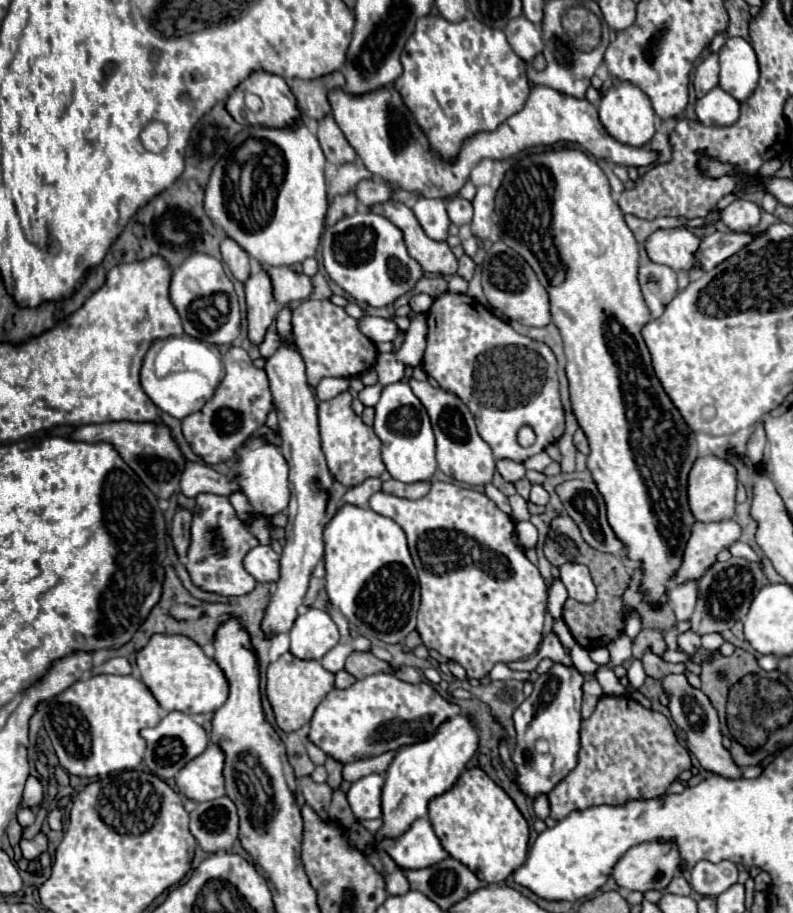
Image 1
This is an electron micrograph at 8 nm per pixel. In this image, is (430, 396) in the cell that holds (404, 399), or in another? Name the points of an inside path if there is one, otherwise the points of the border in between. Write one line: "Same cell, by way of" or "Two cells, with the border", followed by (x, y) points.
Two cells, with the border (408, 385), (412, 389), (412, 393), (420, 399), (428, 412), (435, 435), (435, 456), (439, 473)

